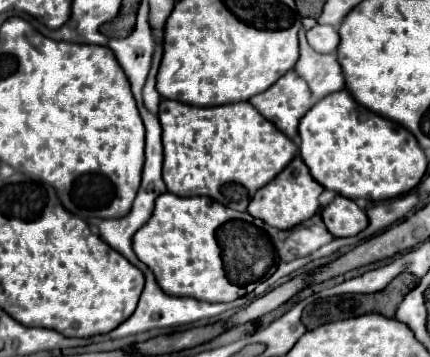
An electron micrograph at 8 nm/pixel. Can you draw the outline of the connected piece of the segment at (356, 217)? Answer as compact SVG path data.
M335 195L335 199L321 211L327 229L333 237L351 237L367 227L367 215L355 205L355 201Z

